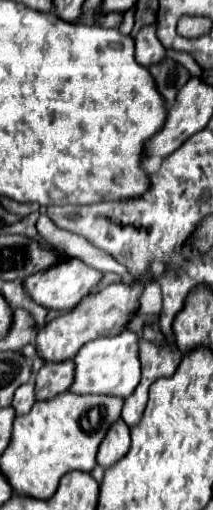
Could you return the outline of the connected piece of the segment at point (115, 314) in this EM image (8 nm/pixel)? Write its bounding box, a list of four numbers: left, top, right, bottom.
[35,276,149,362]

